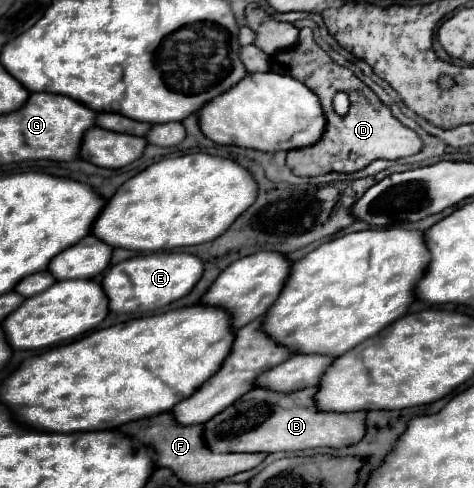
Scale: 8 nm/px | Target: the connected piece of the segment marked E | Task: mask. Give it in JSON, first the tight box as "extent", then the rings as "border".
{"extent":[102,251,204,313],"border":[[[158,251],[126,259],[112,265],[102,279],[102,287],[110,301],[110,311],[114,313],[150,313],[172,301],[188,295],[204,273],[204,263],[200,257],[190,253]]]}

